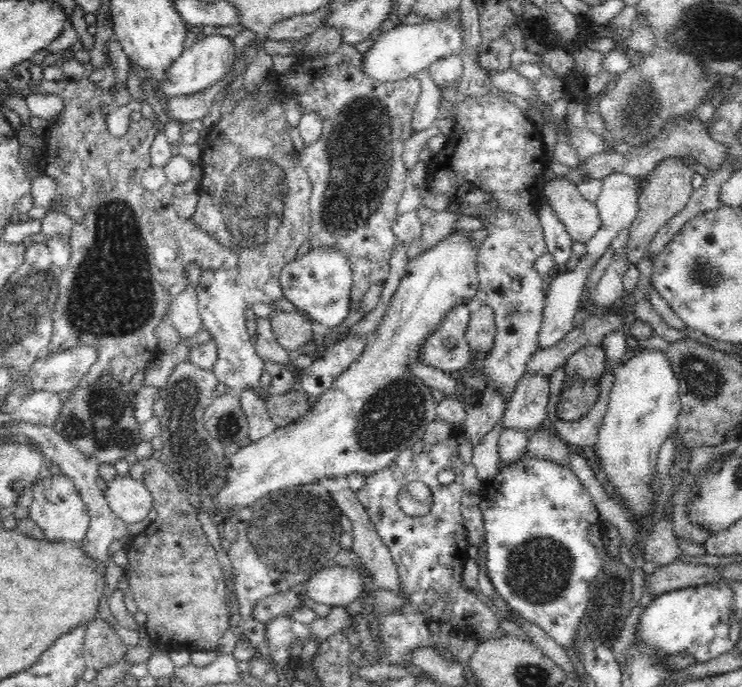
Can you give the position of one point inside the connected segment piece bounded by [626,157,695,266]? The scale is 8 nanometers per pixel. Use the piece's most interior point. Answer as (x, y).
(669, 184)

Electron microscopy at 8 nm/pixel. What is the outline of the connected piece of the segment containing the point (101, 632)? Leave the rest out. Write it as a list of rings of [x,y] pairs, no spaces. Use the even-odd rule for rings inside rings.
[[[100,618],[90,622],[85,634],[83,657],[88,668],[96,671],[123,658],[128,645],[116,635],[112,626]]]

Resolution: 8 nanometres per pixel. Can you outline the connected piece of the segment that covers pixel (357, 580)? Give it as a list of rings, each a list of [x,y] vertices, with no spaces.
[[[337,564],[315,572],[305,583],[305,594],[318,606],[345,606],[364,592],[367,572],[359,565],[342,567]]]

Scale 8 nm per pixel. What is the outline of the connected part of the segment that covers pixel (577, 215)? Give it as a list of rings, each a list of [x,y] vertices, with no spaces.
[[[556,175],[546,181],[543,196],[549,200],[554,215],[574,242],[587,245],[600,230],[602,218],[595,203],[586,200],[578,190],[577,184],[566,176]]]

